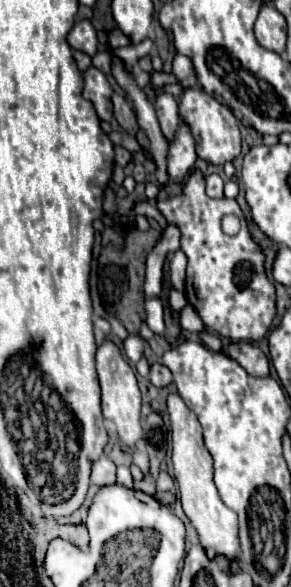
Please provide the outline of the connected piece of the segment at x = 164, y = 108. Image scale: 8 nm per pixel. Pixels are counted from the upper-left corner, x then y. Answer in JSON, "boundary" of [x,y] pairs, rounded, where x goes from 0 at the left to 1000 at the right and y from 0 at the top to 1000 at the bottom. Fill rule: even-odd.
{"boundary":[[[546,160],[533,170],[533,191],[553,211],[553,225],[574,242],[601,239],[608,215],[615,215],[615,187],[608,187],[608,170],[588,160]]]}

